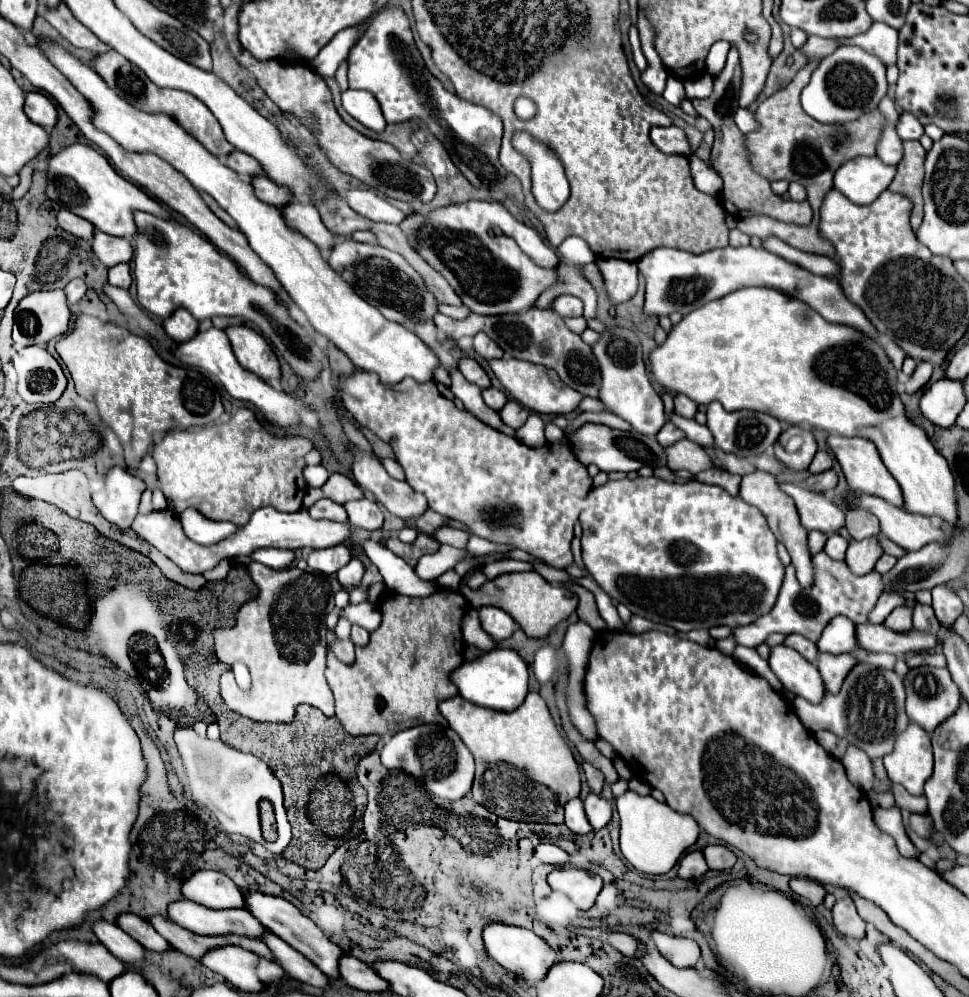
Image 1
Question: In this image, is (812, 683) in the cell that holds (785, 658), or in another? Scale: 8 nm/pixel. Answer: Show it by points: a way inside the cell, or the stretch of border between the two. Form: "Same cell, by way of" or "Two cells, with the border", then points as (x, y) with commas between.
Same cell, by way of (807, 685)

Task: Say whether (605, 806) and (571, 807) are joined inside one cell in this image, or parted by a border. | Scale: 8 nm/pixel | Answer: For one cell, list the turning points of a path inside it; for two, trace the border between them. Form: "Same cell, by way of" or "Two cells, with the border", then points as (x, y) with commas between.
Two cells, with the border (583, 801), (586, 816), (588, 817), (588, 820), (590, 821), (593, 830)

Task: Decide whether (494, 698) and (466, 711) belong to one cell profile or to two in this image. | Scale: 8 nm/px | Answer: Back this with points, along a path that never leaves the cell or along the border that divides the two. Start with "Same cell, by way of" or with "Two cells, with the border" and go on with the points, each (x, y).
Two cells, with the border (459, 695), (468, 700), (468, 702), (473, 702), (484, 708), (490, 708), (490, 710), (514, 711), (524, 703), (529, 693)

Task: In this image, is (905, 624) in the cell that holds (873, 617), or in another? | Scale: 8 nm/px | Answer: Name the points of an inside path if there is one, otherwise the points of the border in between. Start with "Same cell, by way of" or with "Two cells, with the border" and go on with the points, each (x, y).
Two cells, with the border (885, 623), (886, 618), (888, 618), (888, 616), (894, 611), (894, 608), (898, 608), (898, 606), (905, 605)

